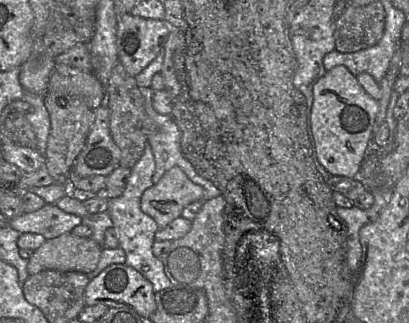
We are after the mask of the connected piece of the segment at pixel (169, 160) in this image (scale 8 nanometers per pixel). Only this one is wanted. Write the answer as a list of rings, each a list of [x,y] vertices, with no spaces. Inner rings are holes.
[[[151,86],[148,88],[140,88],[140,92],[142,93],[144,104],[147,113],[149,116],[155,121],[158,125],[159,130],[157,133],[151,135],[149,137],[148,143],[151,147],[151,151],[153,153],[154,161],[155,161],[155,172],[152,177],[152,183],[156,184],[162,178],[162,176],[171,168],[178,167],[180,168],[187,177],[196,185],[200,186],[204,190],[204,194],[201,199],[189,204],[182,212],[181,218],[192,222],[195,217],[197,216],[198,212],[201,210],[203,205],[206,201],[210,200],[211,198],[215,198],[221,195],[218,188],[214,186],[214,184],[203,177],[199,176],[195,171],[194,167],[188,162],[182,155],[180,149],[180,142],[181,142],[181,131],[178,128],[177,124],[173,120],[171,115],[162,115],[159,114],[153,107],[153,95],[154,91],[152,90]]]

